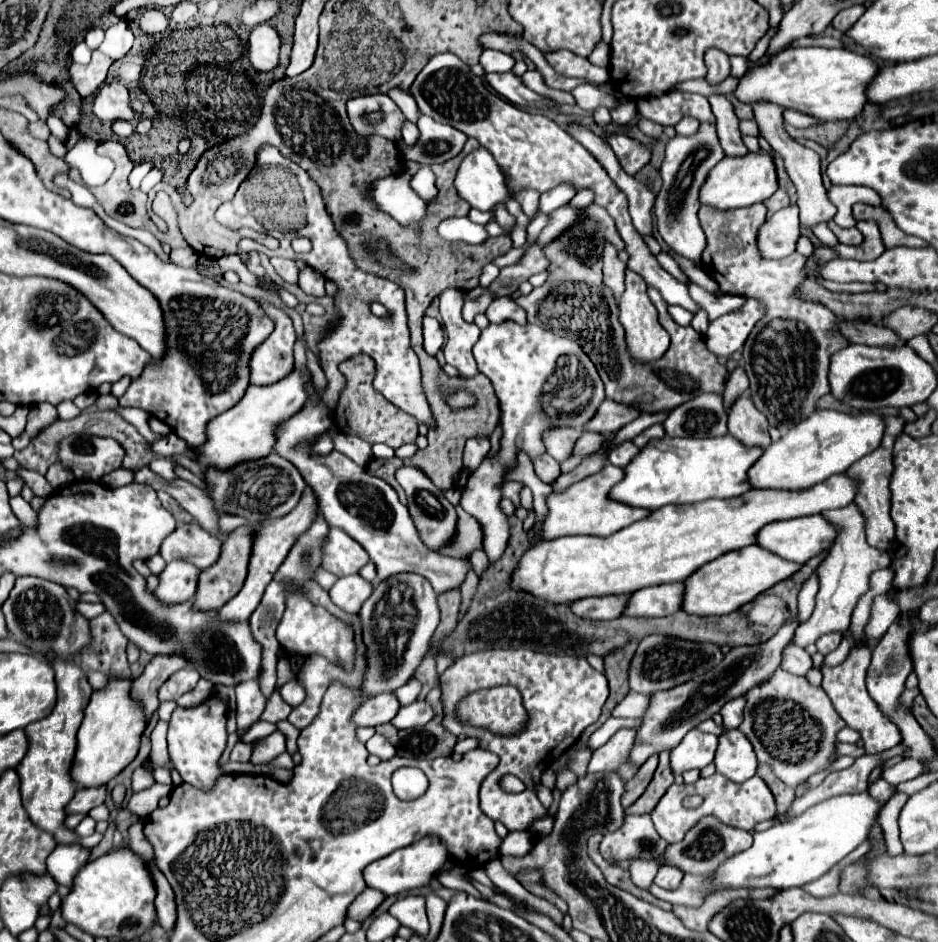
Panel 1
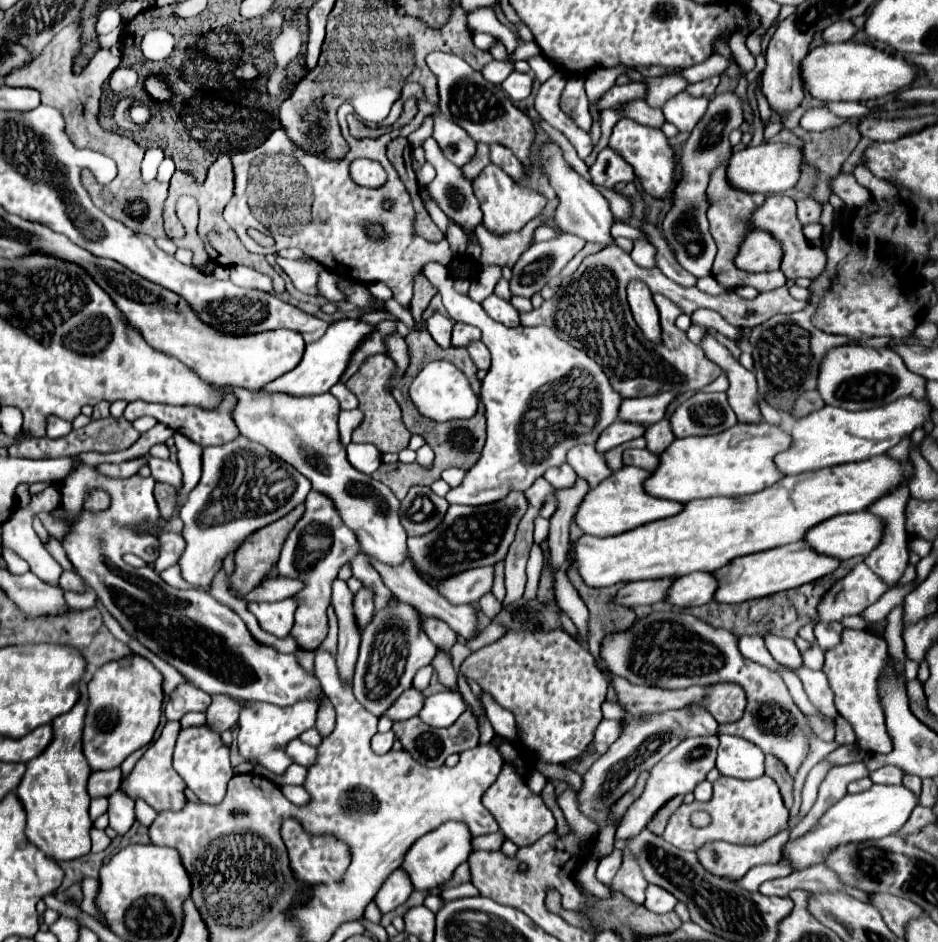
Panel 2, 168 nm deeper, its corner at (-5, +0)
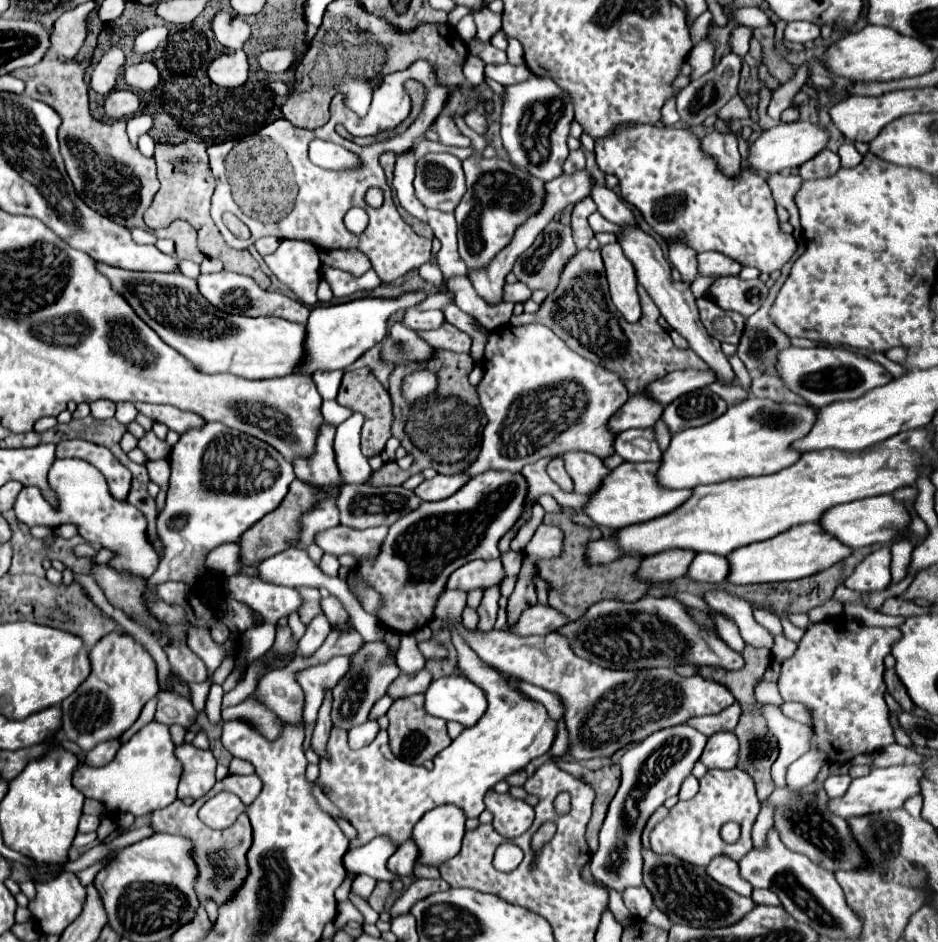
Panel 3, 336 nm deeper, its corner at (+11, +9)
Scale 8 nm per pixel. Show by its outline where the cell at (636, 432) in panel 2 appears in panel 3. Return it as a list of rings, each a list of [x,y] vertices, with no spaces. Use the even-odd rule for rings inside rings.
[[[642,393],[634,395],[616,411],[614,417],[610,417],[608,429],[612,433],[622,433],[626,429],[652,427],[658,421],[662,409],[664,407],[652,401],[648,395],[642,395]]]

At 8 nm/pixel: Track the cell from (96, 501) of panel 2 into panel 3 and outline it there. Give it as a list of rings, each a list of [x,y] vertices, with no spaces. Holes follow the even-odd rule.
[[[58,459],[48,473],[48,485],[56,493],[58,499],[56,505],[48,503],[38,487],[24,487],[20,491],[14,511],[22,523],[30,527],[32,525],[58,527],[62,523],[76,523],[78,533],[86,541],[100,543],[102,547],[116,551],[116,557],[108,561],[112,563],[114,569],[130,571],[142,577],[150,577],[156,571],[158,555],[152,549],[152,543],[146,535],[146,517],[128,501],[116,501],[108,493],[108,485],[96,467],[92,467],[82,459]]]

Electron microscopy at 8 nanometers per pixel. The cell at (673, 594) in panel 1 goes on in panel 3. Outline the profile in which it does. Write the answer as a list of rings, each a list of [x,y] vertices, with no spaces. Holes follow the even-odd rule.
[[[700,553],[690,563],[686,577],[698,583],[722,583],[728,573],[726,557],[712,557],[712,553]]]

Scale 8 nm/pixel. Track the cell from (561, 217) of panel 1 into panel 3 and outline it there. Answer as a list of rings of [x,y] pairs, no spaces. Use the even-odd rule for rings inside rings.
[[[532,75],[528,81],[506,87],[500,123],[504,149],[508,151],[510,161],[542,181],[560,177],[560,173],[564,173],[562,165],[568,157],[566,137],[570,133],[572,119],[572,99],[550,77]]]

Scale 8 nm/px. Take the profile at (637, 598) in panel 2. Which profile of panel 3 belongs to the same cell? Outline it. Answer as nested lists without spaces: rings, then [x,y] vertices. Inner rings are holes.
[[[672,549],[668,553],[658,553],[656,557],[646,557],[640,561],[640,567],[636,571],[636,577],[642,581],[648,581],[652,585],[668,583],[672,579],[678,579],[686,573],[688,565],[692,563],[696,553],[684,553],[684,549]]]

